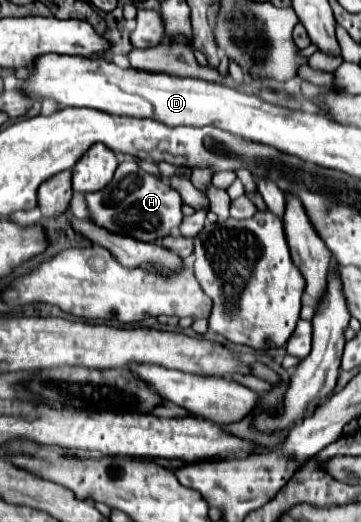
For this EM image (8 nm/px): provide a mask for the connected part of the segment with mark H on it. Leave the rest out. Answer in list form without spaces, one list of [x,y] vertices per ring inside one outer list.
[[[134,160],[122,162],[116,168],[114,178],[106,188],[84,196],[86,196],[90,220],[96,226],[106,228],[112,234],[132,236],[140,242],[152,242],[156,238],[164,238],[172,234],[182,222],[180,194],[172,190],[168,184],[164,184],[162,180],[154,180],[154,176],[142,172]]]

